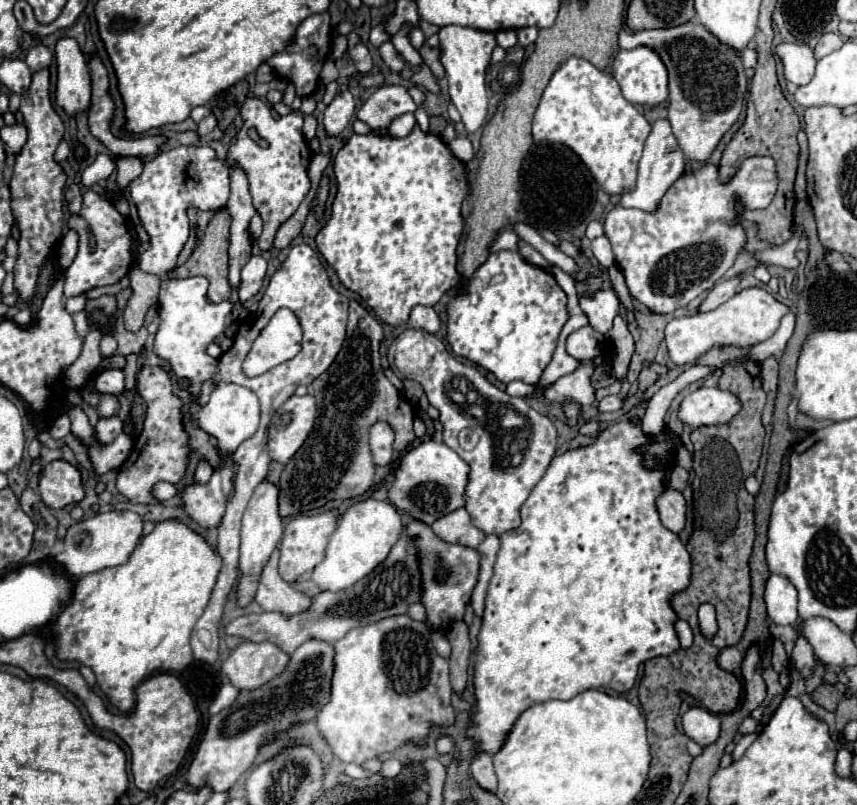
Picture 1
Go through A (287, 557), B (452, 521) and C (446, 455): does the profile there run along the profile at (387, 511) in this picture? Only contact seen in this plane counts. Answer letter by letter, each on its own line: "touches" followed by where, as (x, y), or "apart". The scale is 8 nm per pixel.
A: touches (327, 544)
B: apart
C: touches (394, 506)

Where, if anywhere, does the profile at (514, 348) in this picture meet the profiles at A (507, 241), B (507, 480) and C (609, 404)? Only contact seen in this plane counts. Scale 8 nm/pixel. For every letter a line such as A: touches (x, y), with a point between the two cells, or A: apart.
A: touches (503, 248)
B: touches (452, 352)
C: apart

